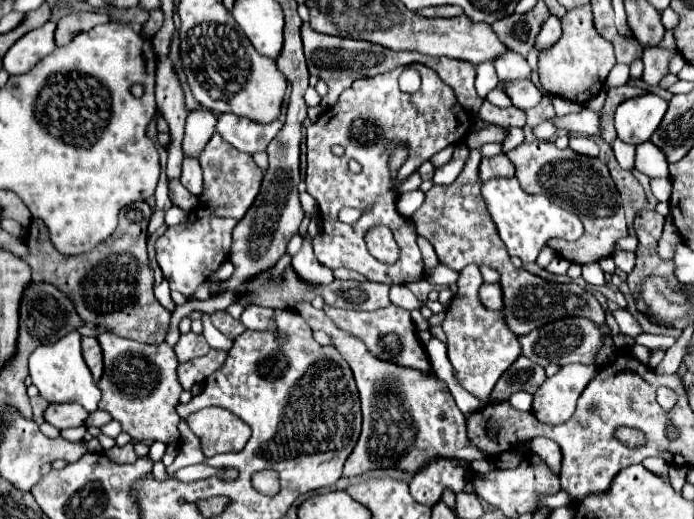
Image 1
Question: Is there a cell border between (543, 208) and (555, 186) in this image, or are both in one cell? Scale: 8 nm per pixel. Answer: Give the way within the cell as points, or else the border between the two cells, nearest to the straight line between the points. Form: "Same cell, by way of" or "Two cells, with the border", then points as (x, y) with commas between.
Two cells, with the border (516, 177), (519, 185), (527, 193), (544, 195), (550, 198), (559, 207), (571, 210), (571, 213), (575, 213), (582, 221)

